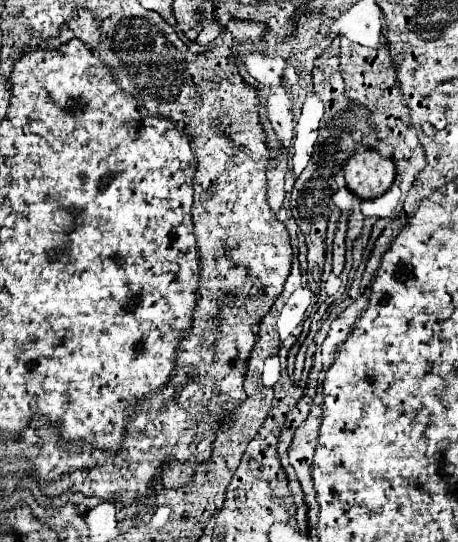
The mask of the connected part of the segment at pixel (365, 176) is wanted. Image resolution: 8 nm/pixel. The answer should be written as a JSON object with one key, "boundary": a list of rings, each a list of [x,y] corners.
{"boundary":[[[367,149],[349,157],[343,167],[347,187],[363,201],[387,193],[395,179],[395,163],[379,157],[375,149]]]}

